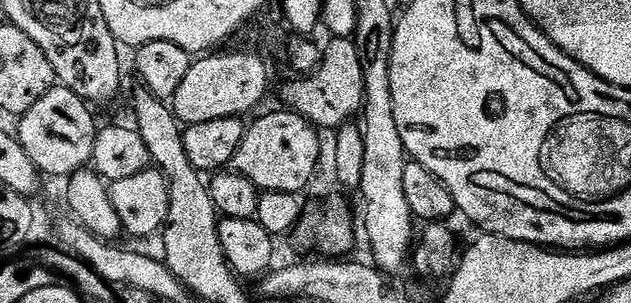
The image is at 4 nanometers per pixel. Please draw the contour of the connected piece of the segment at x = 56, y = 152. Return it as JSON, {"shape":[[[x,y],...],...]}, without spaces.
{"shape":[[[53,87],[19,118],[20,142],[41,174],[67,179],[91,162],[98,124],[88,109],[91,109],[89,102],[82,100],[74,91]]]}

